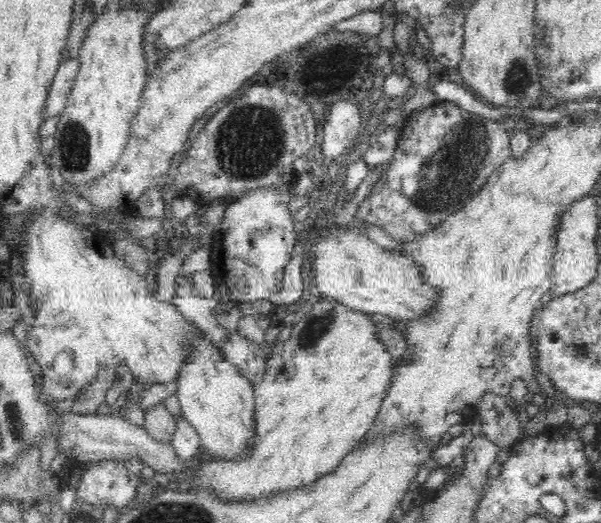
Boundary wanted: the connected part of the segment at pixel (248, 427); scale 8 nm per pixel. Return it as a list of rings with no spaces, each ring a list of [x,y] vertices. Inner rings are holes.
[[[207,340],[199,342],[199,352],[181,370],[176,393],[180,408],[193,427],[199,431],[202,457],[217,458],[224,462],[239,462],[253,454],[257,441],[255,417],[255,389],[235,365],[222,360],[220,352]]]

